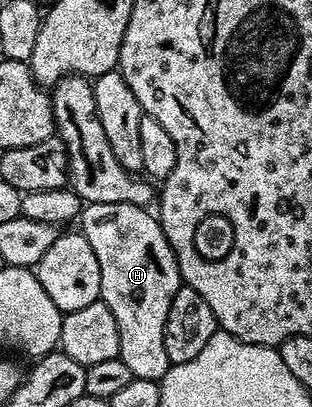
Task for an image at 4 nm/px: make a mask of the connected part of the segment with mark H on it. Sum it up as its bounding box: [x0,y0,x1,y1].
[80,203,182,381]

